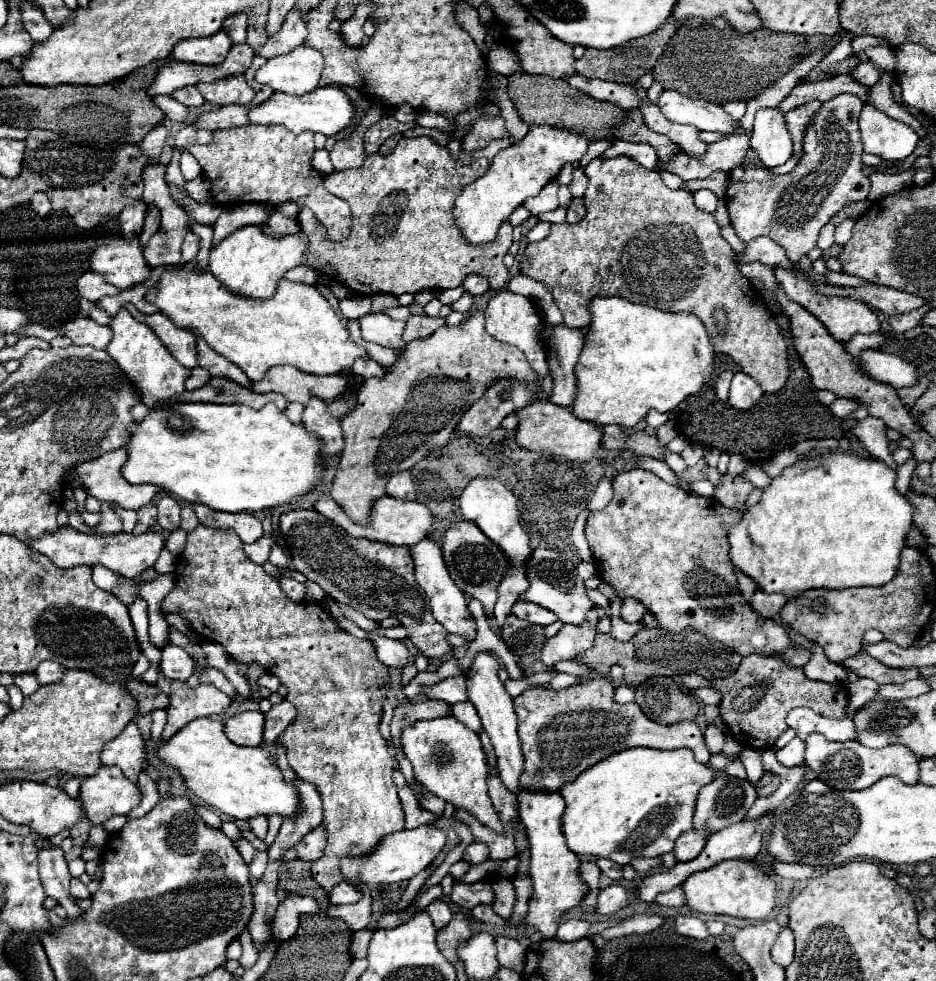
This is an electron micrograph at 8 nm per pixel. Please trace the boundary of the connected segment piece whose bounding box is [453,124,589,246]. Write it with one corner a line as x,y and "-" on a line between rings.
549,124
531,126
521,142
501,150
493,158
489,170
479,180
467,184
459,194
459,198
455,200
453,218
457,228
461,230
461,236
473,246
483,246
493,242
499,226
505,220
509,220
511,212
523,206
527,198
537,196
541,188
559,174
563,164
579,162
585,156
587,146
589,140
573,130
553,128

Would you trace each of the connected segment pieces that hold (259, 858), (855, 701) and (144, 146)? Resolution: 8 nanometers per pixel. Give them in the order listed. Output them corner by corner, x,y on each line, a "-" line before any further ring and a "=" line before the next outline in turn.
257,850
255,856
253,856
253,860
251,860
251,864
249,864
249,868
251,868
251,876
255,880
259,880
261,874
263,874
263,870
267,868
267,852
265,850
=
859,678
847,685
848,706
847,716
853,718
857,709
872,700
877,693
879,684
868,678
=
157,126
145,136
145,140
139,146
141,146
141,152
147,154
147,164
159,164
159,156
165,146
165,140
167,140
165,126

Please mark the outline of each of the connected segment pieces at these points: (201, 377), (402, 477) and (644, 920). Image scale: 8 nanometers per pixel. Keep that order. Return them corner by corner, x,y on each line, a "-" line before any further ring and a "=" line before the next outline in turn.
193,368
189,380
185,382
187,390
193,390
193,388
201,388
207,384
207,380
211,380
211,374
205,370
205,368
=
409,470
395,474
387,482
387,494
393,498
403,498
403,500
415,500
415,486
413,486
413,476
=
637,912
633,914
631,918
623,920
621,924
613,926
613,928
607,928
603,930
599,936
603,938
617,938
617,936
629,936
629,934
637,934
637,936
643,936
643,934
649,934
649,932
655,932
663,926
665,918
659,916
659,914
647,914
647,912

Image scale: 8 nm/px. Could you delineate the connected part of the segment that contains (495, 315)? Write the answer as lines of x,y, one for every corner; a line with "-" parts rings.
499,292
489,300
489,306
485,310
485,330
507,344
515,344
529,360
533,370
539,374
539,382
543,382
549,366
547,366
547,352
541,344
541,330
543,330
543,320
539,310
535,308
531,298
525,298
521,294
513,292

